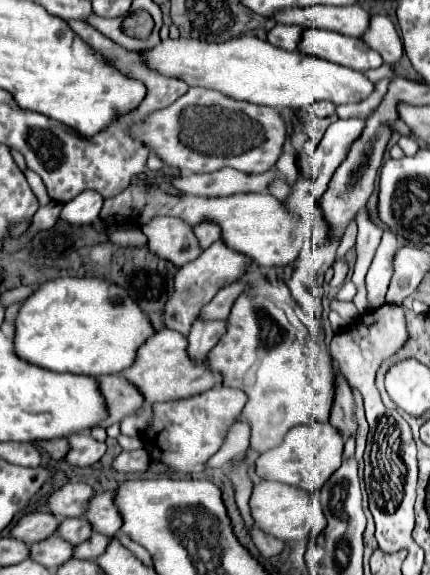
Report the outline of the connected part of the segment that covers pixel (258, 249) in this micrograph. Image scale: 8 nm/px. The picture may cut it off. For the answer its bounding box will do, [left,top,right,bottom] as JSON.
[101,186,331,266]

